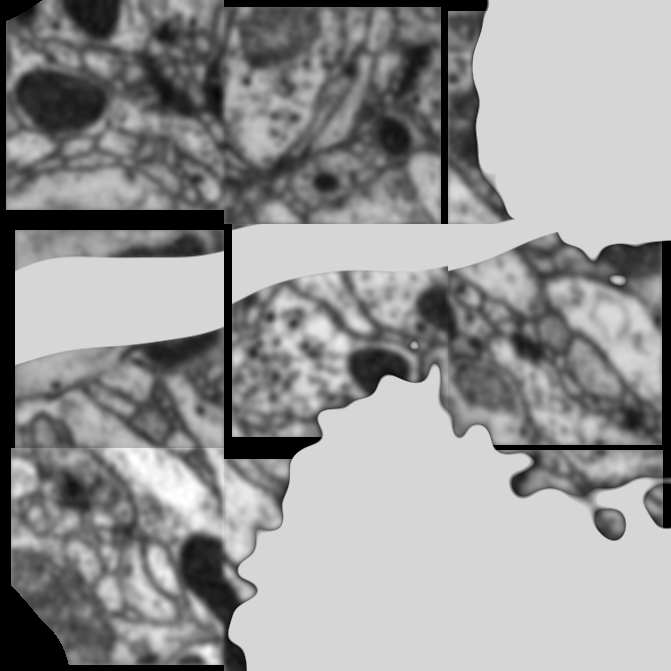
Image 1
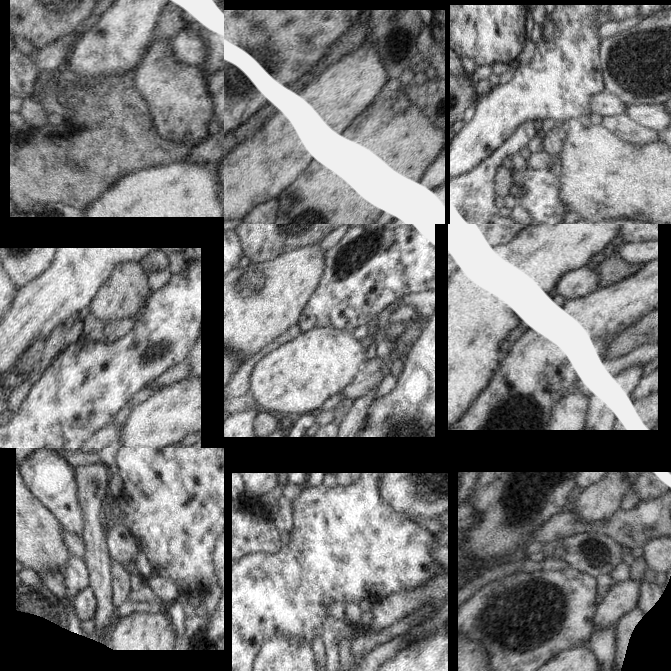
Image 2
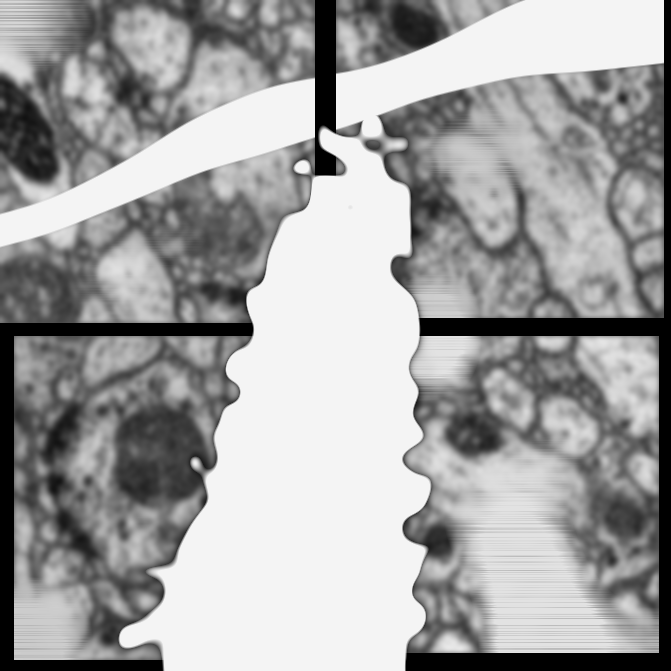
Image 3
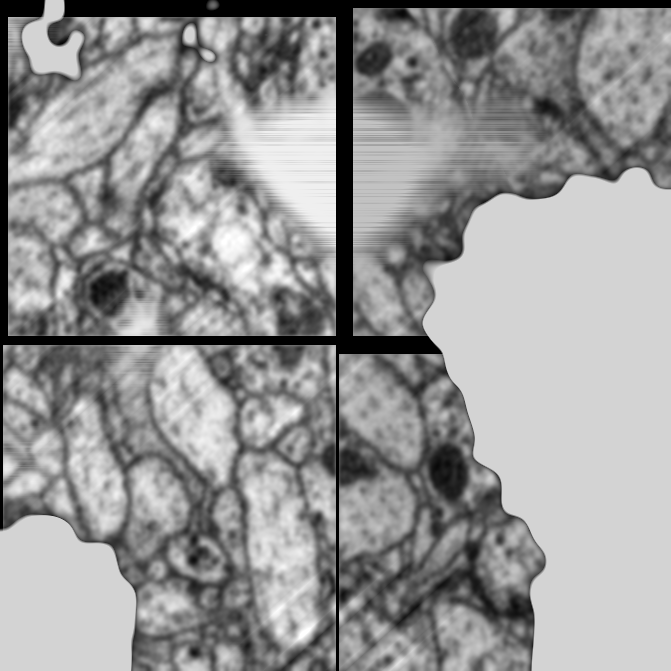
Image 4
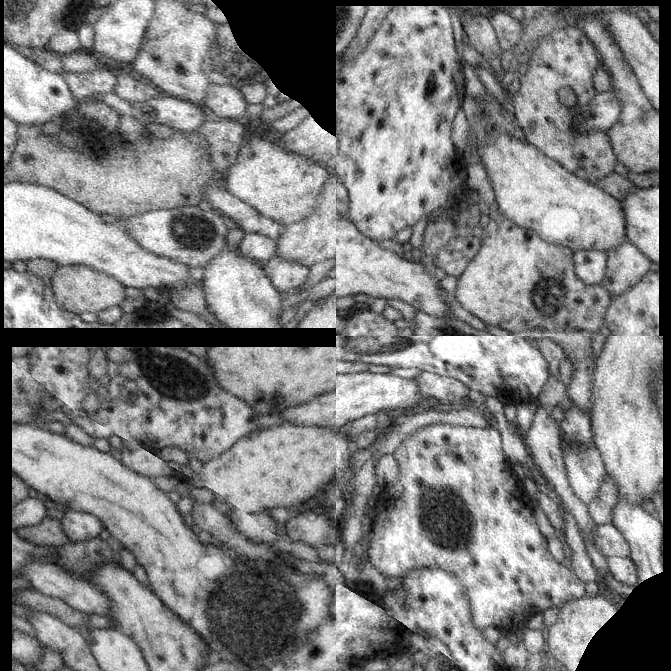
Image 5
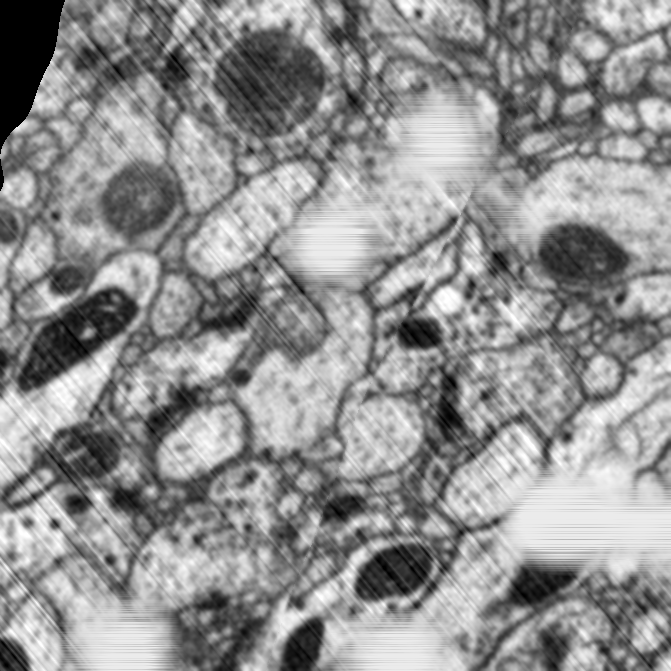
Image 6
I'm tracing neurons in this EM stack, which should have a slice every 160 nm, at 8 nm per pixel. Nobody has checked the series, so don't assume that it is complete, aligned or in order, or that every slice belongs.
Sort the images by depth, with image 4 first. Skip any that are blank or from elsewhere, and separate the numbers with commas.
4, 5, 2, 1, 6, 3

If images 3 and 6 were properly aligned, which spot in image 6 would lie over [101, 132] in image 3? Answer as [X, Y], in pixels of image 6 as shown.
[160, 356]

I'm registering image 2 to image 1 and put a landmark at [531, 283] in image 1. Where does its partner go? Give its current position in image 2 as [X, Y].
[207, 192]

